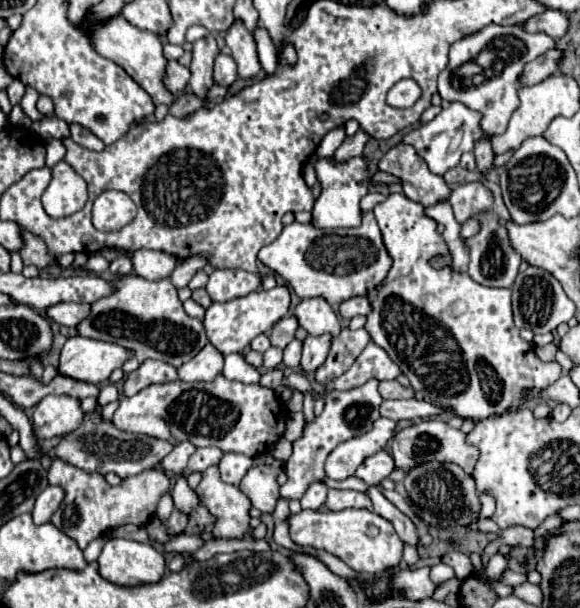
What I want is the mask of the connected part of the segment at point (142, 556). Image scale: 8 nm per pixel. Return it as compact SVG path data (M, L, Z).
M111 538L99 556L99 574L117 586L159 582L165 574L163 554L149 544Z

